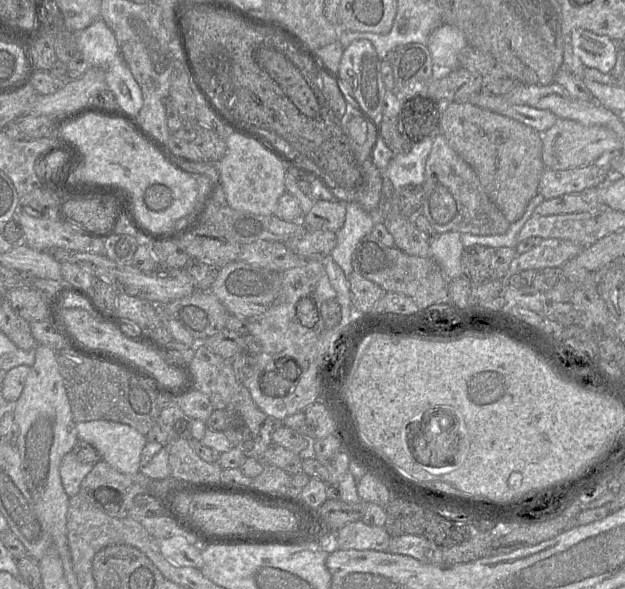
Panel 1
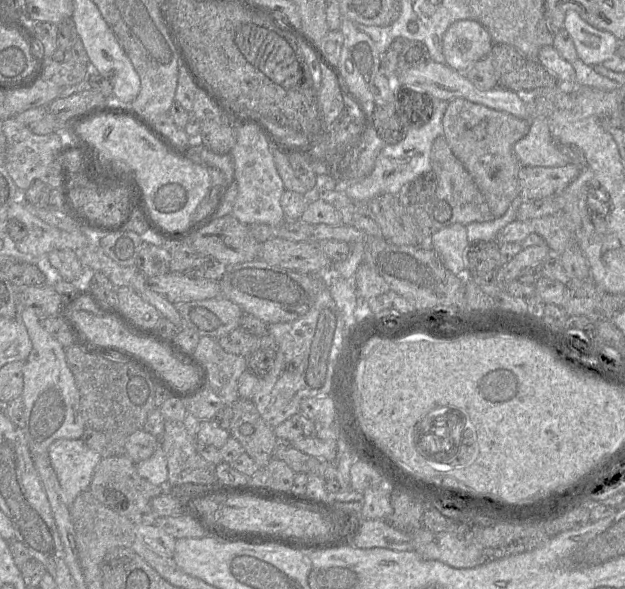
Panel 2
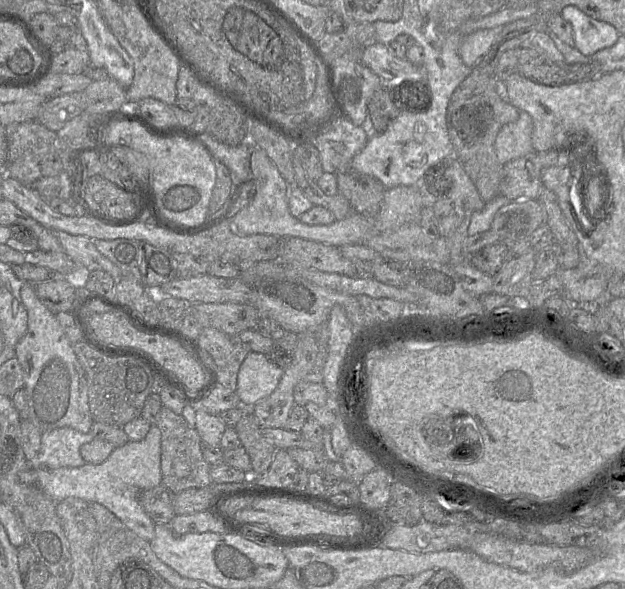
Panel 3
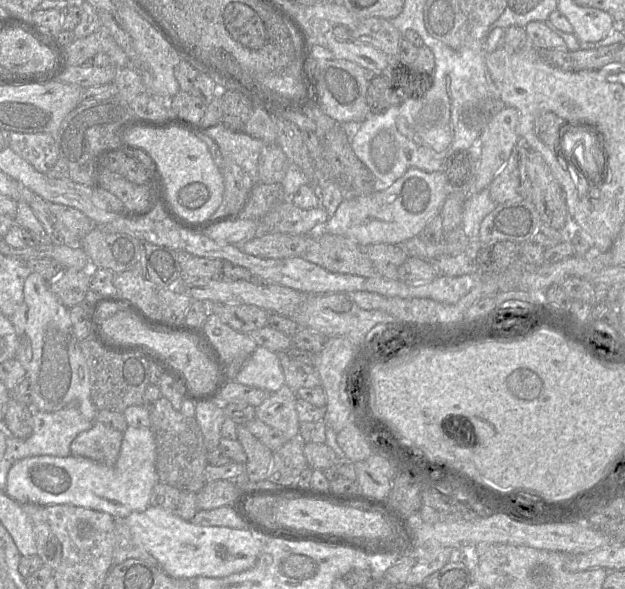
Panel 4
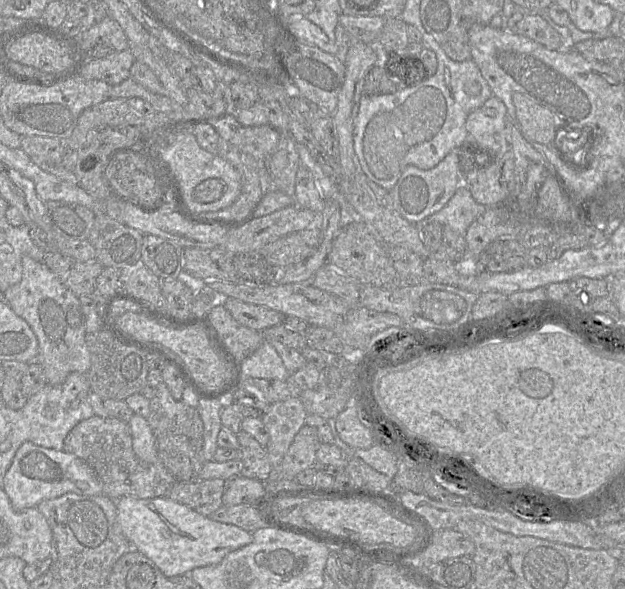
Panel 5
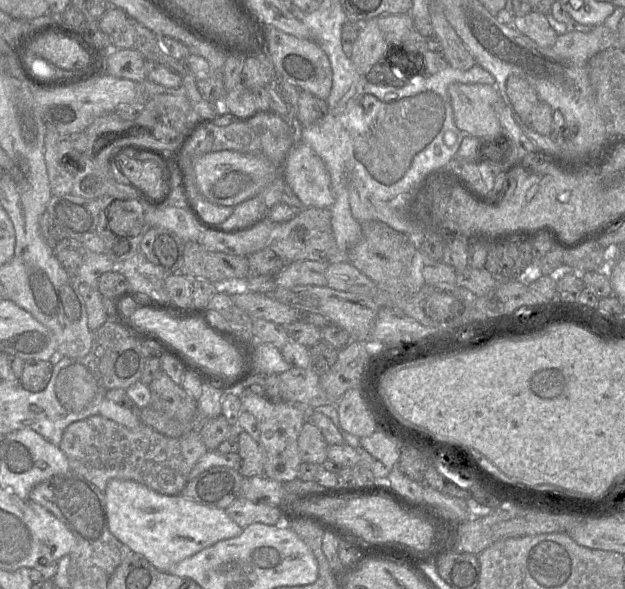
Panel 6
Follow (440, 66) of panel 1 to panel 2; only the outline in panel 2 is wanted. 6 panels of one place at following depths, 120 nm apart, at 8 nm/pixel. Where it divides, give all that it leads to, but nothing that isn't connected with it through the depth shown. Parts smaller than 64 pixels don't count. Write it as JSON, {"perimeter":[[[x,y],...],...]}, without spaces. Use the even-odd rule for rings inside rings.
{"perimeter":[[[456,21],[443,35],[445,64],[458,72],[466,72],[490,53],[493,44],[488,31],[478,21]]]}

